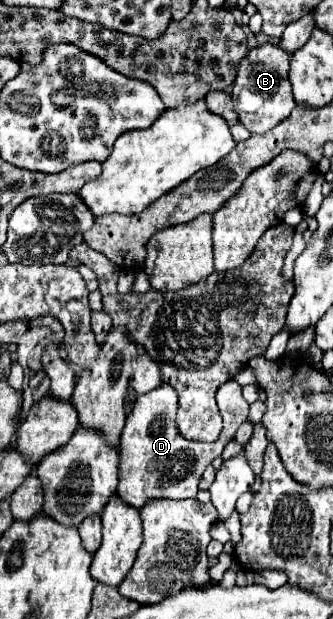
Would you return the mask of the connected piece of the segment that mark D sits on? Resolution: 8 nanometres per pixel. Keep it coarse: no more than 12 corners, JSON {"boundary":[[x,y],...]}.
{"boundary":[[221,384],[215,442],[177,432],[177,392],[141,394],[121,434],[117,494],[195,498],[203,470],[249,416]]}

